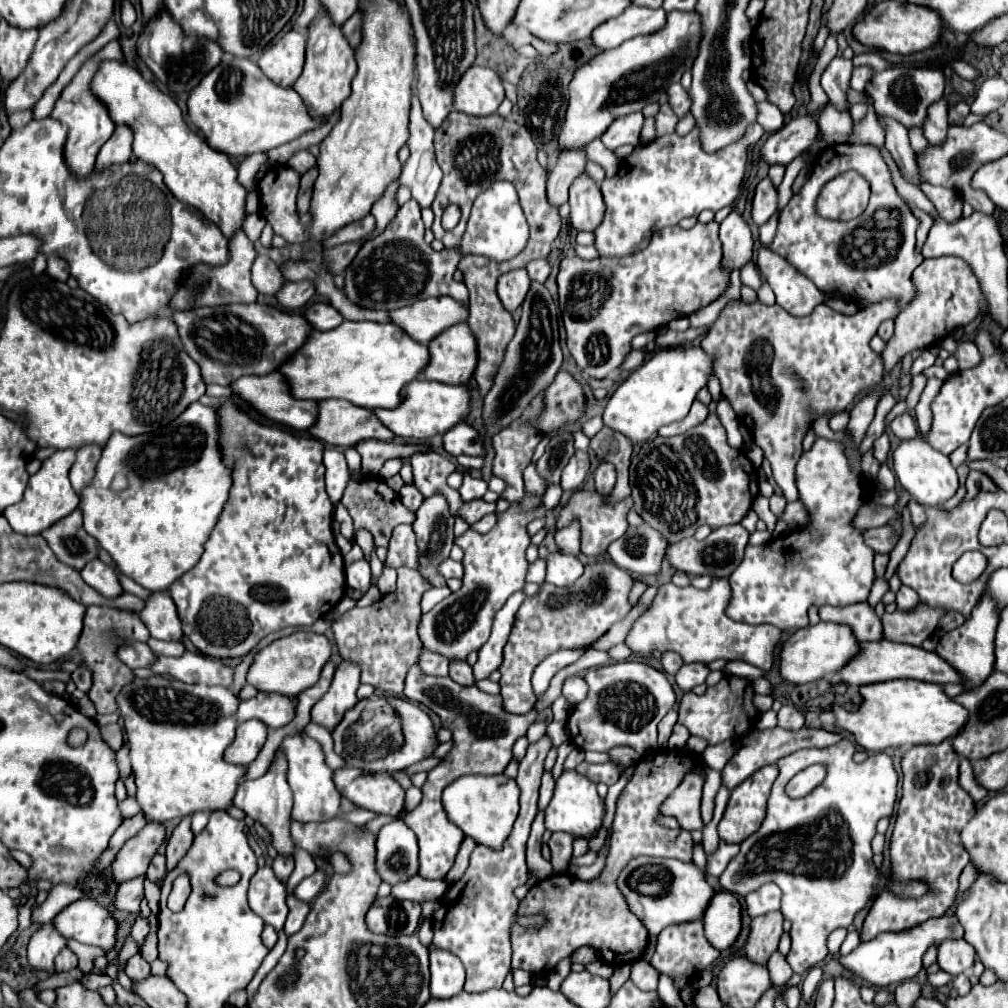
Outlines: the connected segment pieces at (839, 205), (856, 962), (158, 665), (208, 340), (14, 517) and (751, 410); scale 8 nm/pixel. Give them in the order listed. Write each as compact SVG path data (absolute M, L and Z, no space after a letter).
M846 171L830 179L818 199L816 199L816 213L824 219L836 221L850 221L866 209L870 199L870 185L862 175L856 171Z
M932 917L916 927L898 931L898 933L882 933L872 941L860 943L850 955L840 957L840 963L848 967L856 977L876 985L876 987L888 987L892 983L902 983L906 979L916 977L922 971L922 957L930 947L938 947L946 939L962 939L964 927L958 923L958 919L948 917Z
M184 651L180 657L154 655L156 661L150 665L150 671L156 675L170 675L182 683L198 685L222 685L230 687L234 681L234 667L224 665L222 661L208 659L194 651Z
M220 305L220 307L202 307L198 311L176 311L172 315L178 325L186 353L200 365L204 383L218 383L230 387L242 375L268 375L278 371L310 337L312 325L302 319L300 313L288 313L270 305Z
M62 449L62 451L56 451L52 457L48 457L40 471L34 473L28 481L28 487L24 491L24 499L16 505L10 505L4 509L4 517L8 519L10 527L16 531L16 533L22 533L22 535L38 535L40 531L48 529L50 525L54 525L58 519L70 515L80 499L76 495L76 491L72 489L70 481L68 481L68 471L72 467L76 459L76 451L74 449Z
M884 299L870 307L858 309L854 315L842 315L828 305L818 305L810 315L794 317L778 305L766 307L760 301L752 305L734 301L728 303L728 307L714 321L710 333L704 337L700 347L714 357L712 367L722 383L722 393L730 399L740 423L750 429L756 445L764 449L764 457L770 461L774 479L788 503L800 499L794 469L802 455L802 439L808 431L810 417L826 411L840 413L848 409L858 393L864 393L882 381L882 355L870 347L870 339L876 335L882 321L898 315L898 309L900 307L894 299Z

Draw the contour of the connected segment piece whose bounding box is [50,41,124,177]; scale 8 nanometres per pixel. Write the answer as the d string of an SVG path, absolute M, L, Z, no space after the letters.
M110 41L104 49L100 49L92 59L88 59L80 71L74 75L74 79L66 85L66 89L62 91L60 99L56 101L54 105L54 111L50 113L52 119L64 123L68 127L68 137L66 137L66 143L64 143L64 161L66 165L70 167L70 173L76 175L76 177L86 177L92 173L92 167L94 167L94 159L100 151L100 147L110 139L110 135L114 133L114 123L106 111L106 107L96 101L90 93L90 79L92 75L96 73L98 69L98 63L102 59L124 59L122 51L120 51L120 45L118 41Z

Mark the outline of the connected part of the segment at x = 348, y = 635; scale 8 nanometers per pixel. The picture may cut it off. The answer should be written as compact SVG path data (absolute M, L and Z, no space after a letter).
M398 568L396 593L386 595L378 601L378 605L370 605L364 609L354 607L332 625L342 659L360 665L362 683L370 683L376 689L402 697L404 677L422 653L422 643L416 631L422 615L420 601L422 595L432 587L434 585L418 571Z

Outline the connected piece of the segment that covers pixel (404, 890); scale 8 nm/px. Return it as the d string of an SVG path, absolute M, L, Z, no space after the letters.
M420 875L408 879L406 883L398 883L392 887L392 897L396 899L408 899L408 901L422 901L439 900L448 891L448 883L444 879L440 881L428 881L422 879Z

